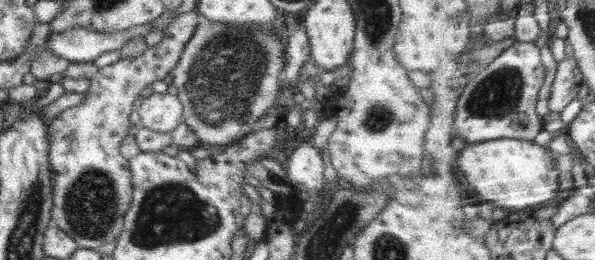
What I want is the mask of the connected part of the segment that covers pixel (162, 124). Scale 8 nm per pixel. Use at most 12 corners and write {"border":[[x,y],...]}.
{"border":[[153,93],[134,115],[143,128],[173,133],[182,122],[177,95]]}

